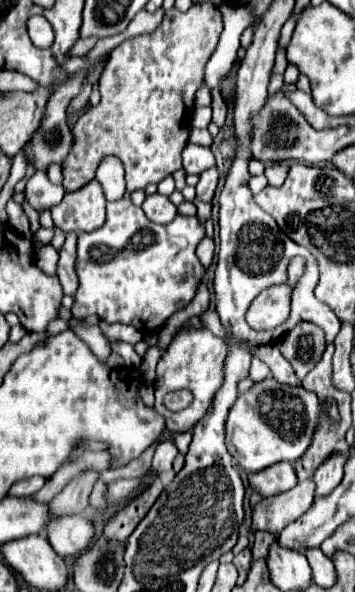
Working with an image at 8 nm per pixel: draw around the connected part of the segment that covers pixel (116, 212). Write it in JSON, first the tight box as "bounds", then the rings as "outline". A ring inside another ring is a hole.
{"bounds":[72,199,206,331],"outline":[[[118,199],[106,203],[106,223],[92,233],[78,233],[78,257],[76,257],[76,275],[80,279],[78,291],[74,295],[72,315],[90,317],[96,315],[108,323],[128,323],[138,331],[156,331],[160,329],[170,315],[186,307],[196,295],[198,283],[204,275],[204,267],[196,257],[196,245],[206,235],[204,227],[198,223],[198,217],[176,215],[168,225],[152,223],[140,207],[130,199]]]}

